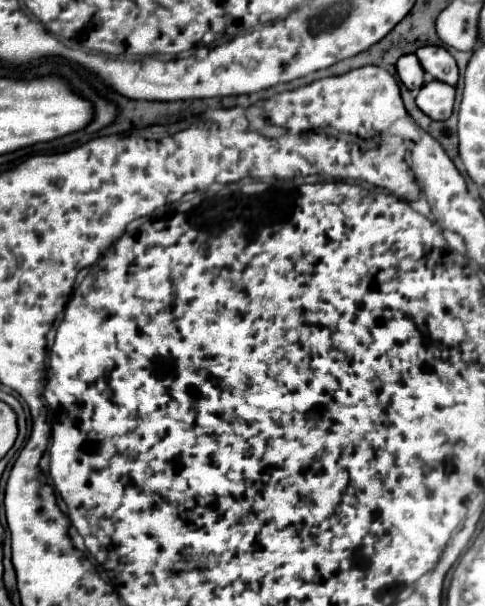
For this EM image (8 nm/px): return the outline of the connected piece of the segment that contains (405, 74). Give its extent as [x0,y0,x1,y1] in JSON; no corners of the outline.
[397,55,423,91]

